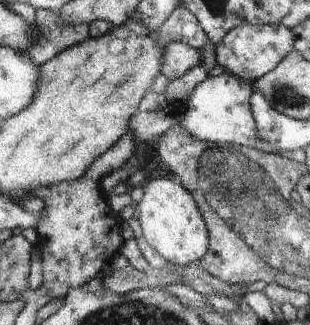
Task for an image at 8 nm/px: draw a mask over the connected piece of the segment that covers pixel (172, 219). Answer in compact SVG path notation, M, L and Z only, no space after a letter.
M173 176L151 180L144 187L144 195L136 210L144 239L176 267L199 263L208 253L209 228L202 219L203 213L193 194Z

